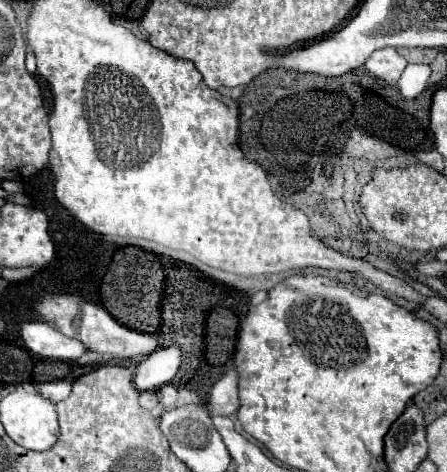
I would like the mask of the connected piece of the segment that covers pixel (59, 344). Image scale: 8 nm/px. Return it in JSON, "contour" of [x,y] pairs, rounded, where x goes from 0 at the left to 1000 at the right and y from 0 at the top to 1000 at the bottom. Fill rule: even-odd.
{"contour":[[[51,680],[47,718],[69,748],[110,756],[110,761],[168,765],[172,756],[195,748],[190,735],[172,718],[132,710],[114,689],[92,684],[92,680]]]}

